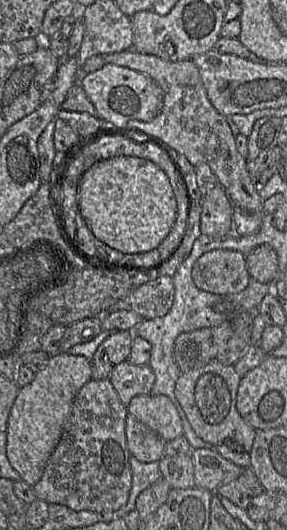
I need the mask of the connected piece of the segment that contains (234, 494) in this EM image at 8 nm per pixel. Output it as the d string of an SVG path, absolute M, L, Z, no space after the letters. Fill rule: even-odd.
M251 468L227 484L219 486L215 494L223 496L240 508L246 509L250 501L260 495L264 488Z

